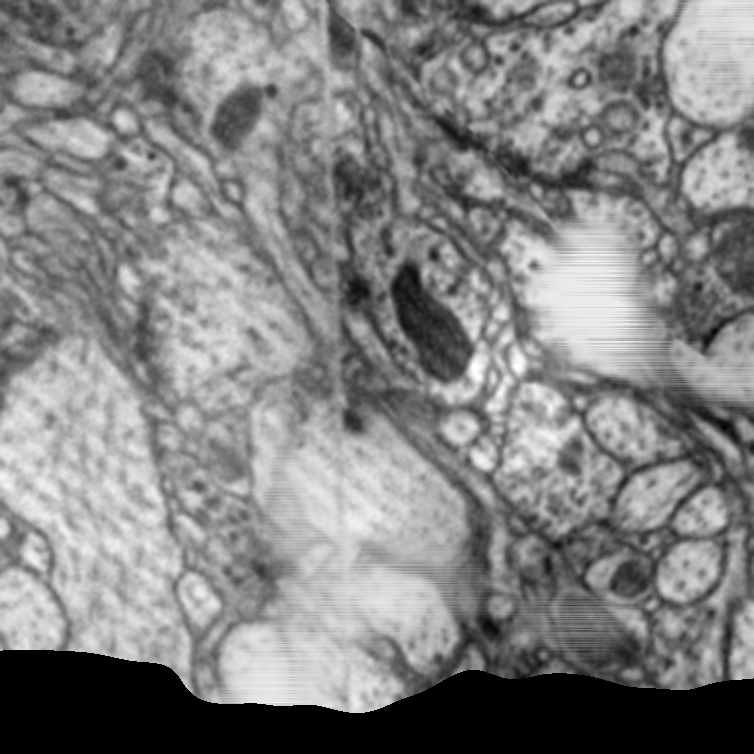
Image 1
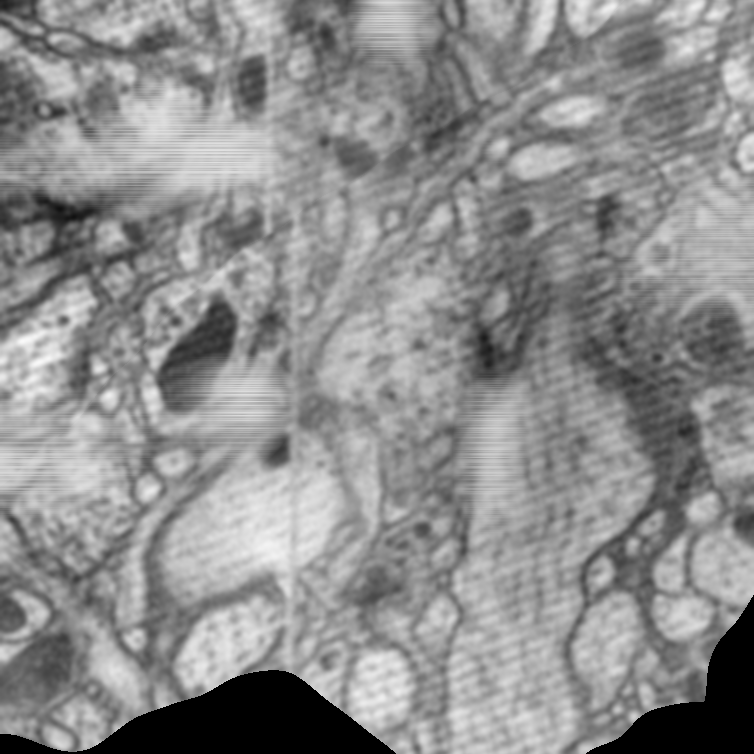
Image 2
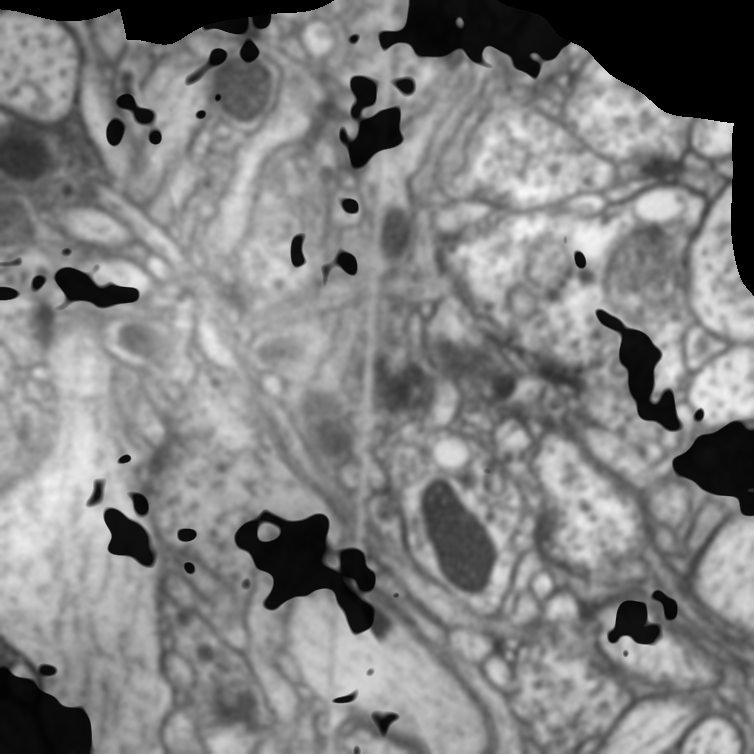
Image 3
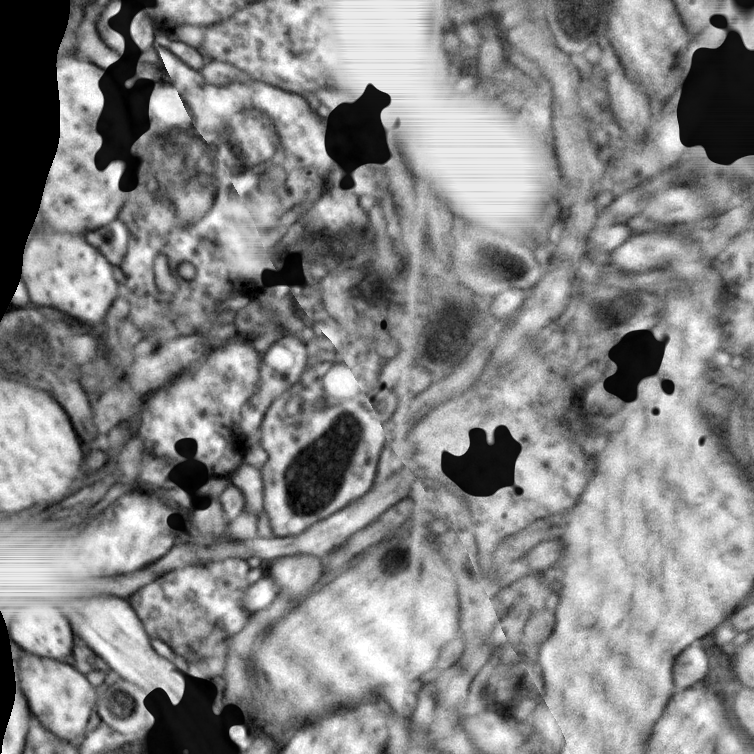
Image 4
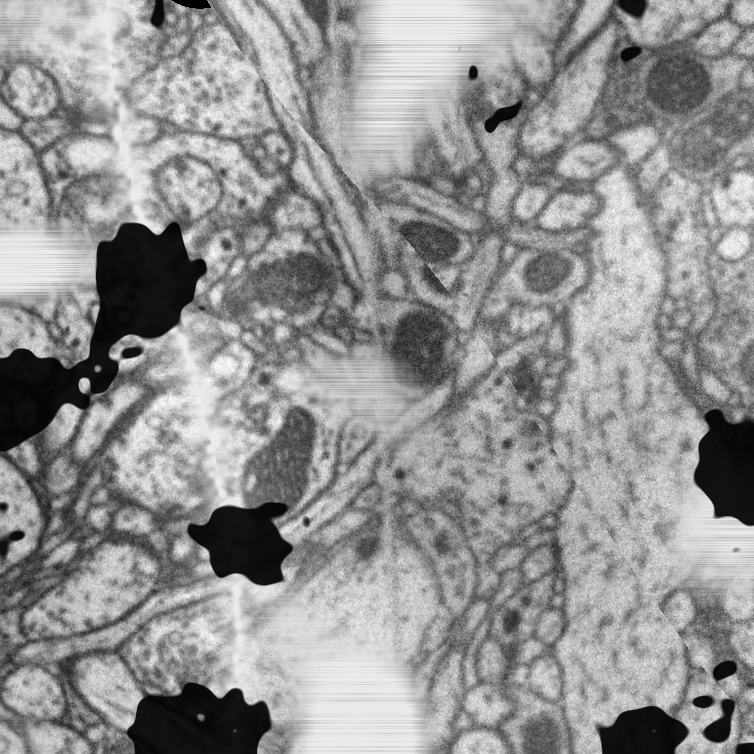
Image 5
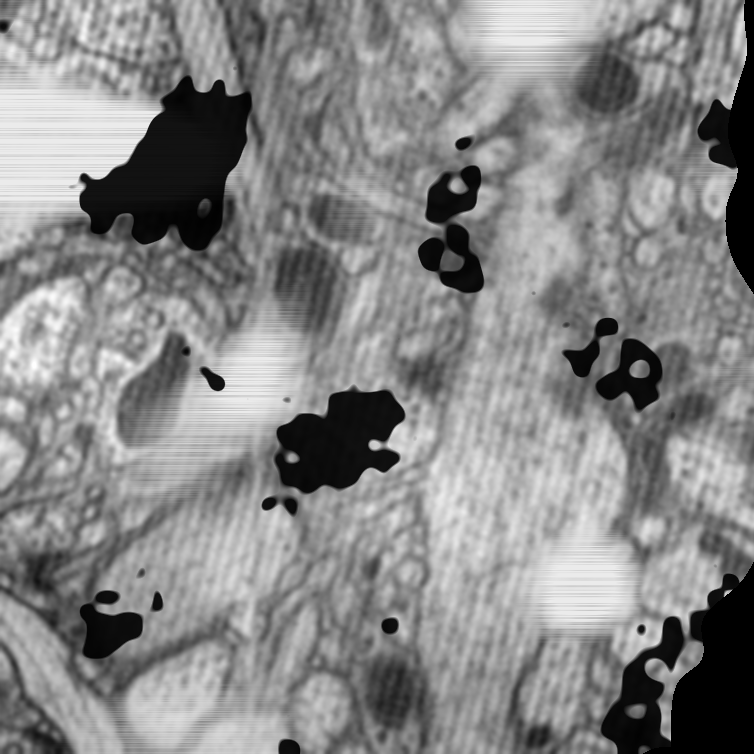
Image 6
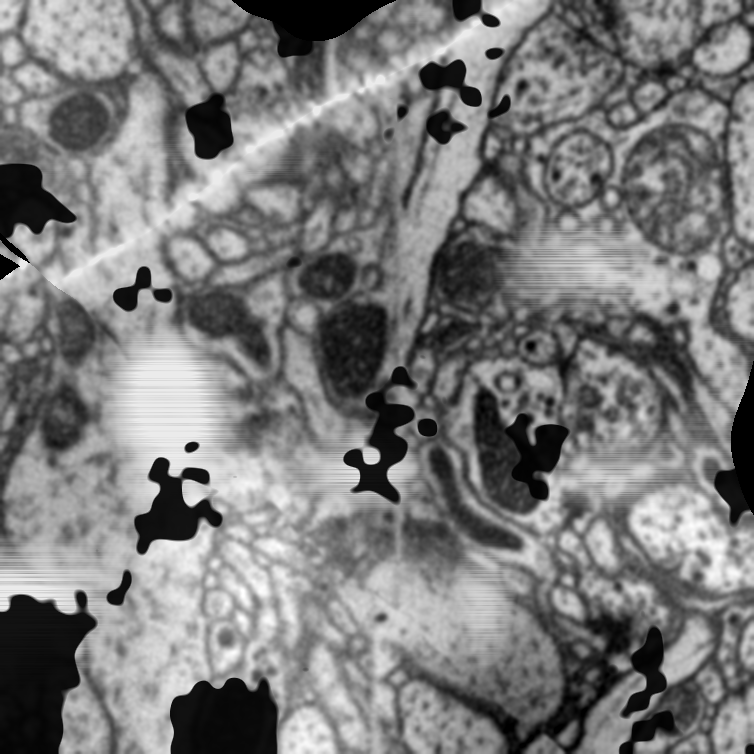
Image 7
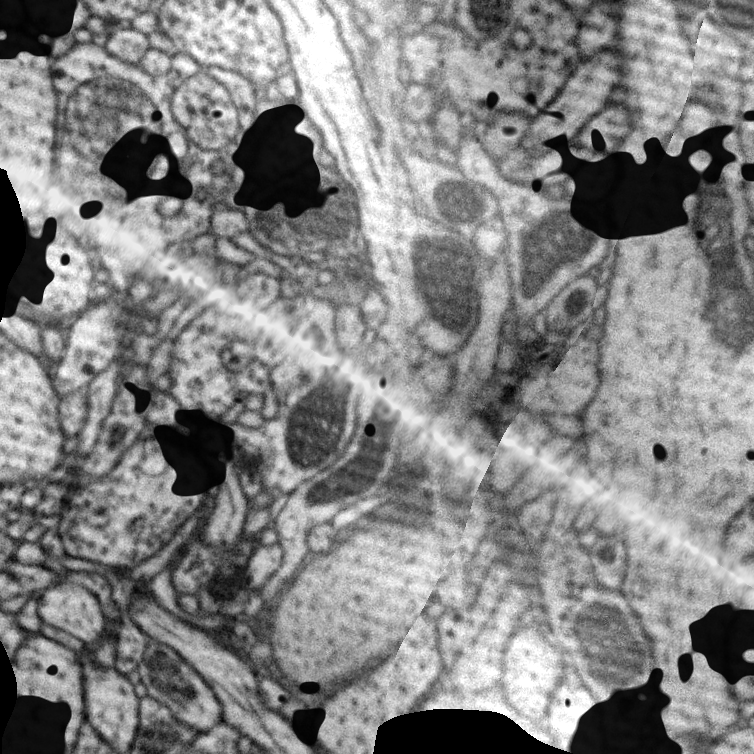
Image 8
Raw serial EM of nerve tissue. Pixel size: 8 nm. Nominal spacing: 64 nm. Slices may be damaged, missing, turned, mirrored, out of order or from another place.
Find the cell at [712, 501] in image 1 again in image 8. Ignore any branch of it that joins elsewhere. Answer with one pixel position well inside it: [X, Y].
[68, 607]

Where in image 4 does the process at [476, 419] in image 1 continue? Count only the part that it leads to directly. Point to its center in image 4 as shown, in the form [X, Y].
[295, 577]

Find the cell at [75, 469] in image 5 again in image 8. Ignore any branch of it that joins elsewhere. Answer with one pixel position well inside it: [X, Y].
[73, 408]

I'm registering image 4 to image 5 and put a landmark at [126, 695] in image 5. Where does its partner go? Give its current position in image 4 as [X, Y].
[131, 644]

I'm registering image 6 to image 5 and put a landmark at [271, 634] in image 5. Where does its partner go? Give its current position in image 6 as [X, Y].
[133, 560]

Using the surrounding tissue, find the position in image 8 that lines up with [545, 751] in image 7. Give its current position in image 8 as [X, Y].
[280, 730]

